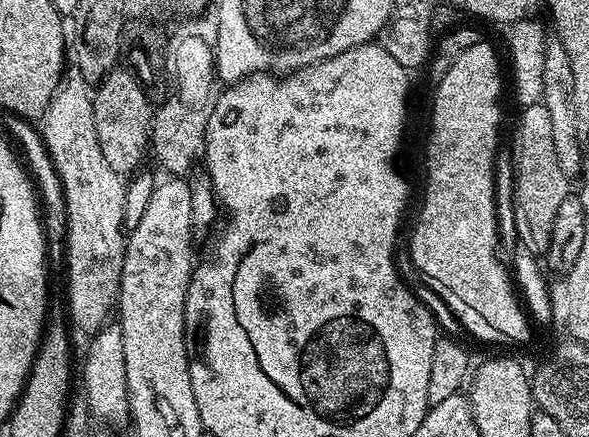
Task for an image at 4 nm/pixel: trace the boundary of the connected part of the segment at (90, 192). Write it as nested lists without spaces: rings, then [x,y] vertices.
[[[68,68],[59,78],[59,86],[55,89],[53,99],[41,118],[41,136],[51,162],[55,164],[57,175],[63,184],[63,197],[67,201],[67,305],[71,308],[70,324],[84,329],[87,335],[94,335],[108,324],[110,315],[117,305],[119,280],[123,270],[123,250],[125,248],[125,230],[123,212],[125,211],[124,178],[109,163],[105,163],[105,155],[101,155],[101,143],[97,143],[97,127],[91,123],[93,112],[92,86],[88,85],[81,71]]]

